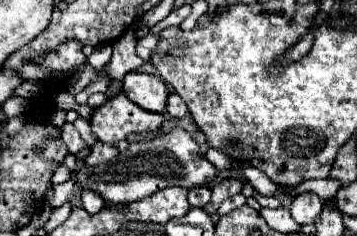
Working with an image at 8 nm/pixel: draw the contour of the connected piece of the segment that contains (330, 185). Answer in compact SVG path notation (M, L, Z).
M330 177L316 180L306 180L302 185L286 187L286 195L296 197L306 192L316 193L322 200L334 198L341 188L341 184L337 179Z

